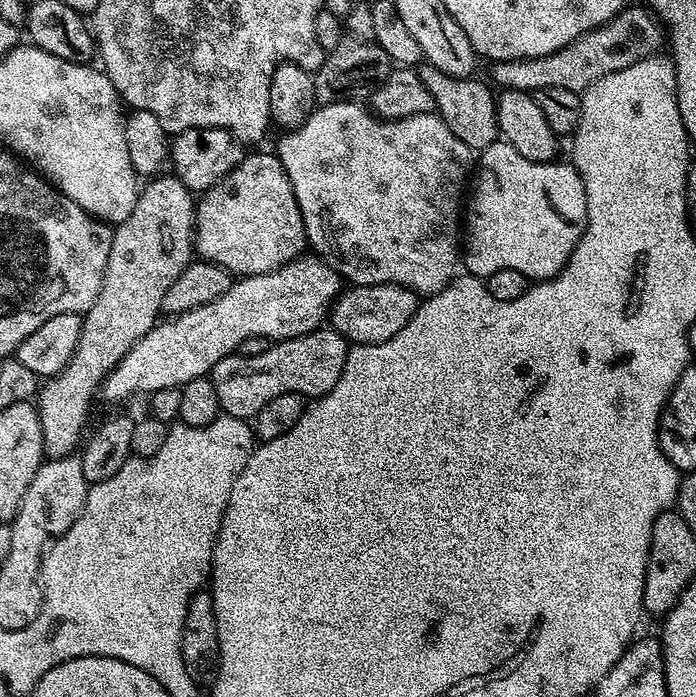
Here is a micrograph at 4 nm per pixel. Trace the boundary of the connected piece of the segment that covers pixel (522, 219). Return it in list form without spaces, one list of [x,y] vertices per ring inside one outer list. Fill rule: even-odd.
[[[503,142],[479,153],[478,171],[466,204],[466,243],[462,248],[462,264],[471,275],[486,278],[498,270],[518,270],[518,274],[527,276],[529,281],[539,282],[553,280],[564,269],[588,224],[588,199],[578,170],[571,162],[560,163],[530,162],[530,158],[522,158],[514,146]]]

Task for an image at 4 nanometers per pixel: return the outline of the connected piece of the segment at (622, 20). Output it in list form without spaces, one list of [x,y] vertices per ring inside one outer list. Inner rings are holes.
[[[629,6],[610,22],[574,38],[574,42],[562,46],[562,50],[554,50],[554,54],[542,58],[495,61],[491,65],[491,83],[500,84],[501,89],[513,88],[533,94],[546,86],[559,86],[562,90],[582,94],[594,86],[598,78],[606,78],[606,74],[614,74],[614,70],[626,70],[626,66],[634,66],[634,62],[642,62],[642,58],[659,53],[660,43],[665,43],[665,40],[665,29],[647,7]]]

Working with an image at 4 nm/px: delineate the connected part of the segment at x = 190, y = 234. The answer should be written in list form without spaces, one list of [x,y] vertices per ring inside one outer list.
[[[174,174],[157,175],[145,184],[139,189],[130,218],[115,225],[102,290],[98,290],[94,306],[83,313],[82,334],[70,362],[58,375],[45,379],[39,389],[38,435],[44,443],[45,457],[71,456],[81,447],[92,395],[101,391],[112,369],[158,323],[166,290],[194,259],[194,193]]]

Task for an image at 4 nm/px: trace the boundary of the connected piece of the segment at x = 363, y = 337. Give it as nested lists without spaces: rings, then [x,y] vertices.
[[[358,284],[341,291],[332,303],[330,327],[352,344],[377,344],[394,338],[410,318],[414,318],[421,297],[397,284]]]

